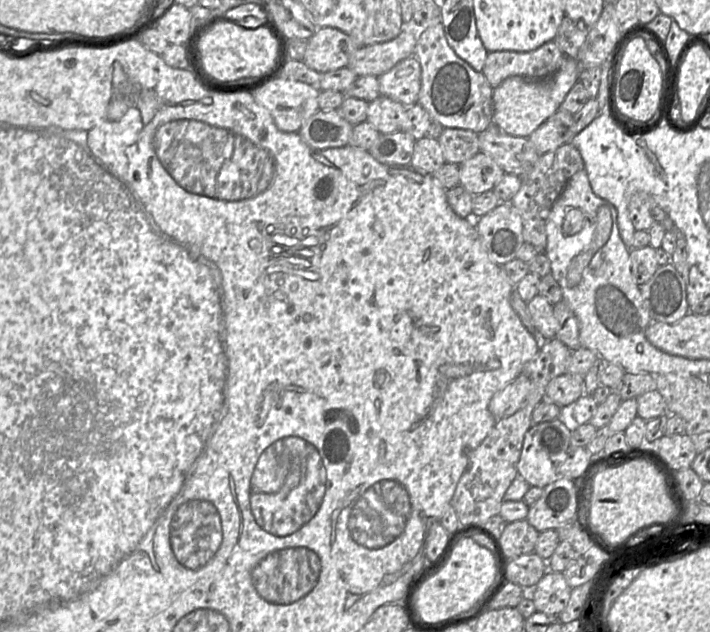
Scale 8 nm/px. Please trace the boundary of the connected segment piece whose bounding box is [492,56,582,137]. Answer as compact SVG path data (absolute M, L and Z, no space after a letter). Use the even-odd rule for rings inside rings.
M564 56L560 68L544 79L526 79L511 76L493 89L492 121L503 132L519 137L529 137L543 122L560 109L571 88L579 81L582 69L577 58Z

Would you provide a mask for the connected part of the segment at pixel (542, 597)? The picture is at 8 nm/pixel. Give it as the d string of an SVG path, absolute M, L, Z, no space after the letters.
M548 570L531 590L527 590L536 611L548 615L559 615L566 608L571 591L572 588L564 575L551 570Z

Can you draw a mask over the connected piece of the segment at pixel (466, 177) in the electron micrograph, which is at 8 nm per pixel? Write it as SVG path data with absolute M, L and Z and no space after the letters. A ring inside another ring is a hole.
M480 151L460 164L459 185L474 196L493 190L504 174L503 169L490 156Z

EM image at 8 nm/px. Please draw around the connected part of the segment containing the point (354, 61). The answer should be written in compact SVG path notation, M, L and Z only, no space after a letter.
M412 20L411 24L404 24L404 29L396 38L387 42L359 47L350 57L347 68L353 71L358 77L367 75L379 77L391 70L400 61L414 55L416 42L417 28L415 30Z

